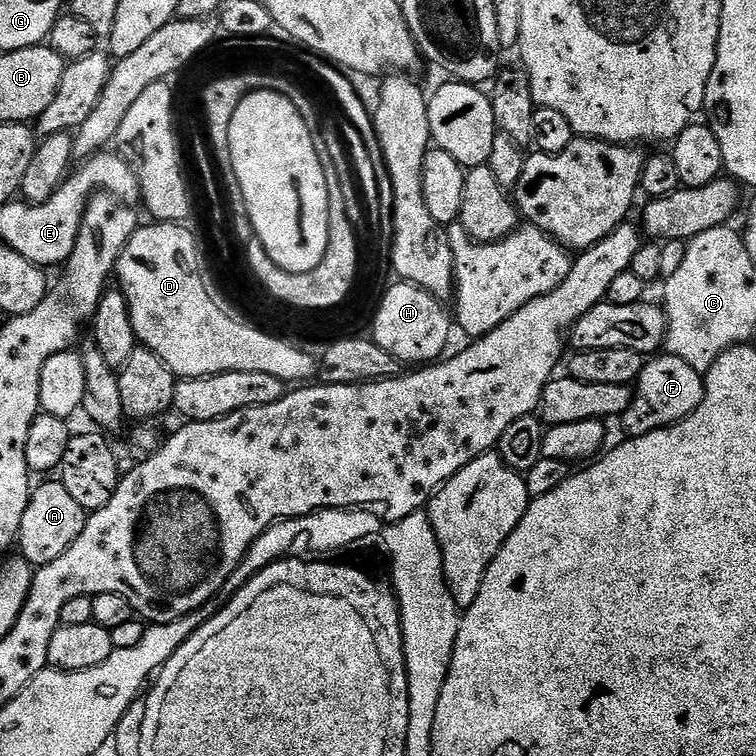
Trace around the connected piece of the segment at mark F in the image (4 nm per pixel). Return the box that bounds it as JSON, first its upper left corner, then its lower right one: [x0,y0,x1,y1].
[622,354,704,437]

